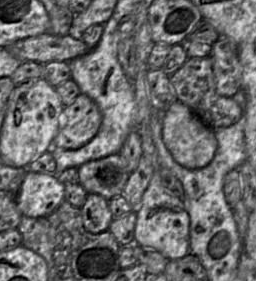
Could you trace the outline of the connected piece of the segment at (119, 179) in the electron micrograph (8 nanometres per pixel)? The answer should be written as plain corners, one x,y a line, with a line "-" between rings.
119,153
88,161
78,167
79,183
86,191
88,193
100,194
107,200
123,194
129,174
125,167
125,162

